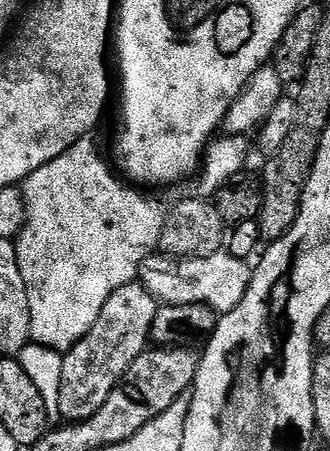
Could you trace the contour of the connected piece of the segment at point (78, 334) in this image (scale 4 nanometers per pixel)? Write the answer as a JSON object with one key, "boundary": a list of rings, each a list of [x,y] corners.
{"boundary":[[[90,138],[77,140],[71,148],[64,150],[64,154],[60,154],[60,158],[52,158],[52,162],[40,166],[40,170],[36,170],[20,185],[20,191],[26,203],[26,221],[22,231],[16,237],[16,247],[20,274],[24,278],[28,306],[30,307],[30,338],[35,344],[42,344],[44,347],[57,350],[69,350],[76,342],[80,342],[84,338],[84,334],[88,334],[88,330],[92,330],[96,318],[100,318],[100,310],[104,310],[104,302],[108,302],[110,295],[116,290],[120,290],[120,286],[133,284],[138,280],[138,272],[142,269],[146,257],[158,248],[158,239],[164,223],[161,202],[153,200],[150,196],[145,196],[142,193],[145,191],[141,187],[119,179],[115,169],[113,167],[110,169],[106,165],[105,158],[98,153],[98,148],[92,141],[93,139]]]}

